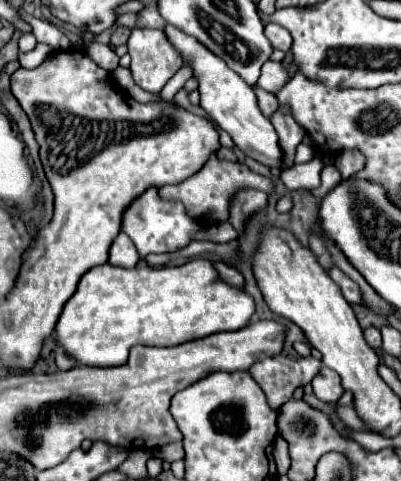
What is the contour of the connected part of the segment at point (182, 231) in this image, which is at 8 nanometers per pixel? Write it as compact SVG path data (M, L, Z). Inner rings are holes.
M148 188L146 192L142 192L138 198L134 198L128 204L128 208L122 214L120 230L134 242L140 256L172 254L172 252L186 248L192 240L208 240L208 242L222 244L222 242L230 242L238 236L236 230L228 222L222 222L222 224L208 222L208 226L200 226L186 214L182 202L162 200L158 194L158 188ZM198 236L206 236L206 238L198 238Z

